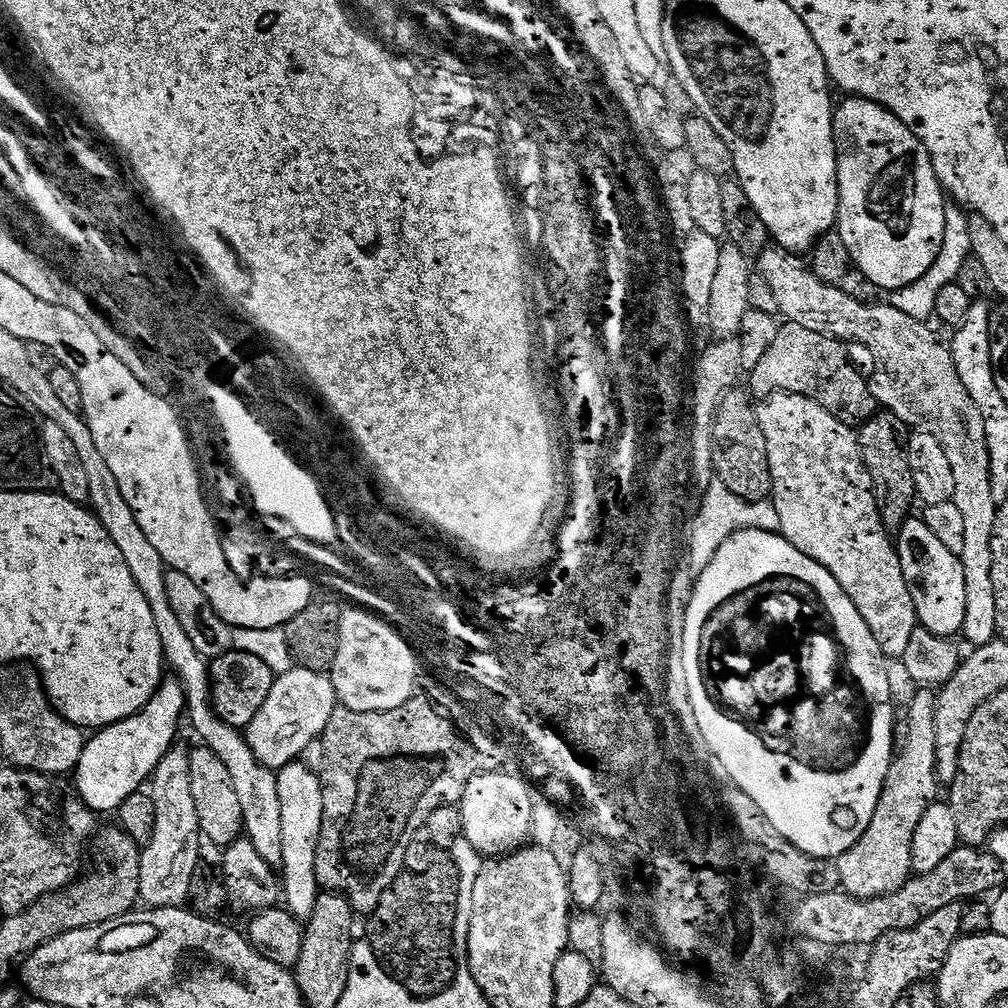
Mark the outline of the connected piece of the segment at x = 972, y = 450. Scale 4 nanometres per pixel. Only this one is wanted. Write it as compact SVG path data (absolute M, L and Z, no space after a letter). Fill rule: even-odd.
M769 246L760 253L758 257L758 272L766 280L767 285L771 287L775 295L775 301L780 307L779 315L783 317L787 323L797 324L798 326L806 326L806 330L814 330L814 334L826 334L833 336L835 340L861 344L870 355L876 359L876 373L870 376L872 385L872 393L876 399L877 405L881 409L892 412L898 418L902 418L902 422L906 422L909 426L919 426L923 431L934 434L934 438L938 438L938 442L942 442L942 450L946 450L946 459L950 462L950 467L954 470L954 494L952 495L952 503L958 506L959 512L962 513L964 519L964 548L960 555L962 562L962 574L966 574L966 622L962 633L963 639L968 639L972 646L979 646L990 643L997 639L996 623L998 622L998 606L994 602L994 582L992 581L992 535L994 534L994 522L996 521L997 504L994 502L994 490L990 490L990 446L986 442L986 422L982 418L982 410L978 410L978 406L974 406L974 398L970 398L970 390L966 390L966 386L962 386L962 378L958 378L958 370L954 366L954 358L952 357L952 349L947 343L940 344L940 340L934 333L928 329L929 325L922 320L909 318L907 314L902 314L902 310L892 307L891 303L884 302L865 302L850 298L850 294L842 294L842 290L834 290L834 286L826 286L826 282L822 282L812 273L811 267L804 264L803 259L797 258L793 253L785 252L779 246Z

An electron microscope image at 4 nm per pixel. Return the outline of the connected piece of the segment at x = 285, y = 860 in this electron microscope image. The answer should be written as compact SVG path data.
M293 762L276 772L278 782L278 802L282 802L282 900L289 912L302 922L308 921L314 912L316 897L322 892L316 880L314 862L316 861L316 847L320 841L322 818L326 803L325 785L319 775L315 776L304 762Z

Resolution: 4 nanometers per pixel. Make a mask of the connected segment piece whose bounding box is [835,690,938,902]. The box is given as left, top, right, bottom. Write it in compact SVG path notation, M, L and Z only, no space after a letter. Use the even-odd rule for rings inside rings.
M920 690L908 708L908 733L904 736L904 749L895 753L874 818L858 842L846 854L835 861L840 875L840 888L854 900L865 902L896 892L912 879L912 859L910 846L914 842L914 830L922 822L922 814L937 799L936 776L937 727L935 708L937 693L932 690Z

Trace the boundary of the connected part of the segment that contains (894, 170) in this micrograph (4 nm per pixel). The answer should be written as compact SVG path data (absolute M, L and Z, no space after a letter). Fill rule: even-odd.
M860 96L844 98L841 104L839 101L835 105L832 114L832 133L836 139L836 181L838 182L838 214L836 215L835 231L839 232L842 242L846 242L846 250L850 250L850 254L856 265L862 270L862 274L866 274L866 278L870 278L870 282L878 290L884 290L884 288L895 290L918 282L918 278L922 278L922 274L926 274L926 270L930 270L930 266L934 266L934 258L938 258L938 250L942 250L942 234L946 234L946 193L943 186L940 185L940 179L934 170L926 146L893 112L874 102L864 100ZM904 159L908 159L909 165L900 164Z

